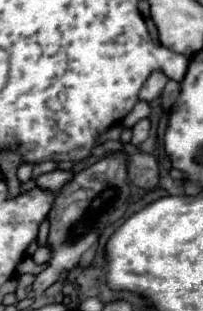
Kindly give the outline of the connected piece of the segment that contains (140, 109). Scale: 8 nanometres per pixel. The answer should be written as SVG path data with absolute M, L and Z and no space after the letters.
M139 101L137 105L135 105L135 109L125 117L125 121L123 121L123 125L125 127L133 127L137 121L141 121L141 119L145 119L147 115L151 113L151 107L149 107L149 103L147 101Z

